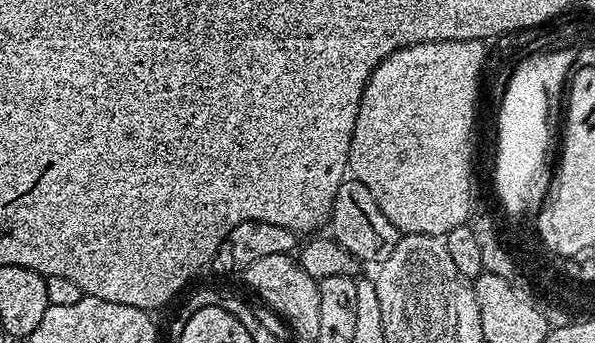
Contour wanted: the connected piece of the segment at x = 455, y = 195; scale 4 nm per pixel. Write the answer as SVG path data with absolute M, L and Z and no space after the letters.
M419 42L415 46L407 46L391 53L379 64L371 74L367 86L359 102L359 118L355 118L355 134L351 136L349 151L349 167L352 179L363 182L367 190L371 190L375 202L379 202L379 210L391 218L397 231L402 234L427 234L428 236L448 236L460 224L466 223L473 210L474 182L471 180L472 170L469 168L469 131L473 120L474 89L477 84L478 64L481 64L481 47L477 44L433 44Z

